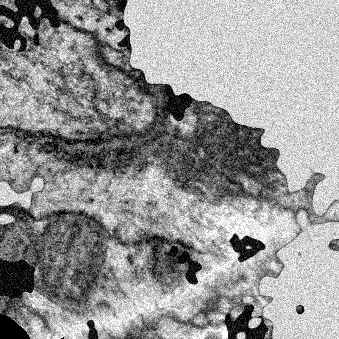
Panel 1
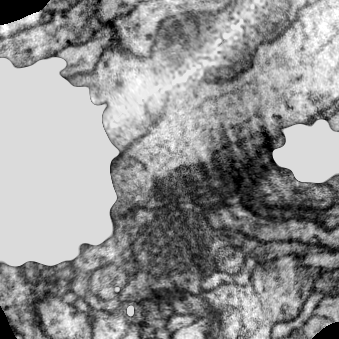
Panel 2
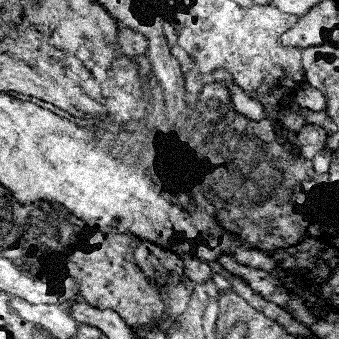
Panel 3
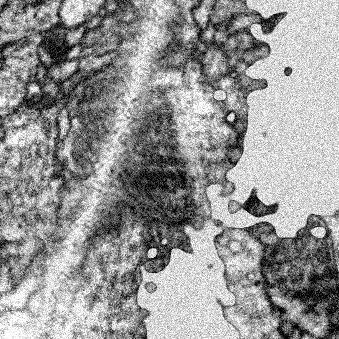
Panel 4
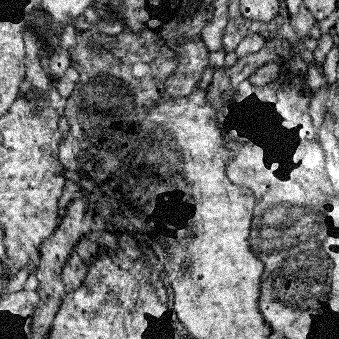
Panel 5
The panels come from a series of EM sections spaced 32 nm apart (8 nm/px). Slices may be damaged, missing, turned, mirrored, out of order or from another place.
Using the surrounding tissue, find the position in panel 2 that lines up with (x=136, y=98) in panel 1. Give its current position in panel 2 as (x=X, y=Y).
(x=289, y=201)

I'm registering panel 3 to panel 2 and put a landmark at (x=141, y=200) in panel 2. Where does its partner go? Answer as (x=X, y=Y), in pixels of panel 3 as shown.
(x=211, y=222)

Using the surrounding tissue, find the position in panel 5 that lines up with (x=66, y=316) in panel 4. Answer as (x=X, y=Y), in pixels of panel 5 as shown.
(x=68, y=324)

